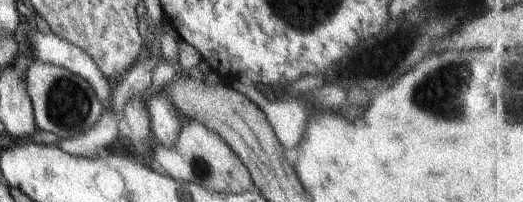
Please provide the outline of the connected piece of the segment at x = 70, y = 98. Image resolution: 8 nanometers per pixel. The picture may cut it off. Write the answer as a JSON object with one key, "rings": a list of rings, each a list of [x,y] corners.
{"rings":[[[34,57],[31,58],[27,72],[27,91],[33,104],[38,128],[52,132],[60,139],[88,134],[103,113],[103,104],[84,79],[68,72],[65,68],[42,62]]]}

